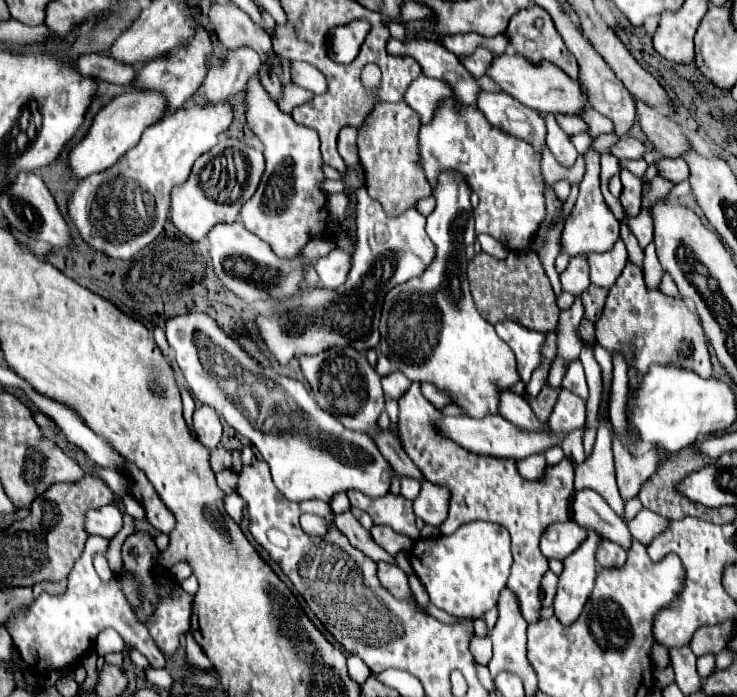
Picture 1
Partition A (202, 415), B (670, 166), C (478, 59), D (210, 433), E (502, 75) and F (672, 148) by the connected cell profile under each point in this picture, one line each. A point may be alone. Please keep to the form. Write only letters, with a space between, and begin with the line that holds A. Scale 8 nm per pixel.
A D
B
C
E
F

